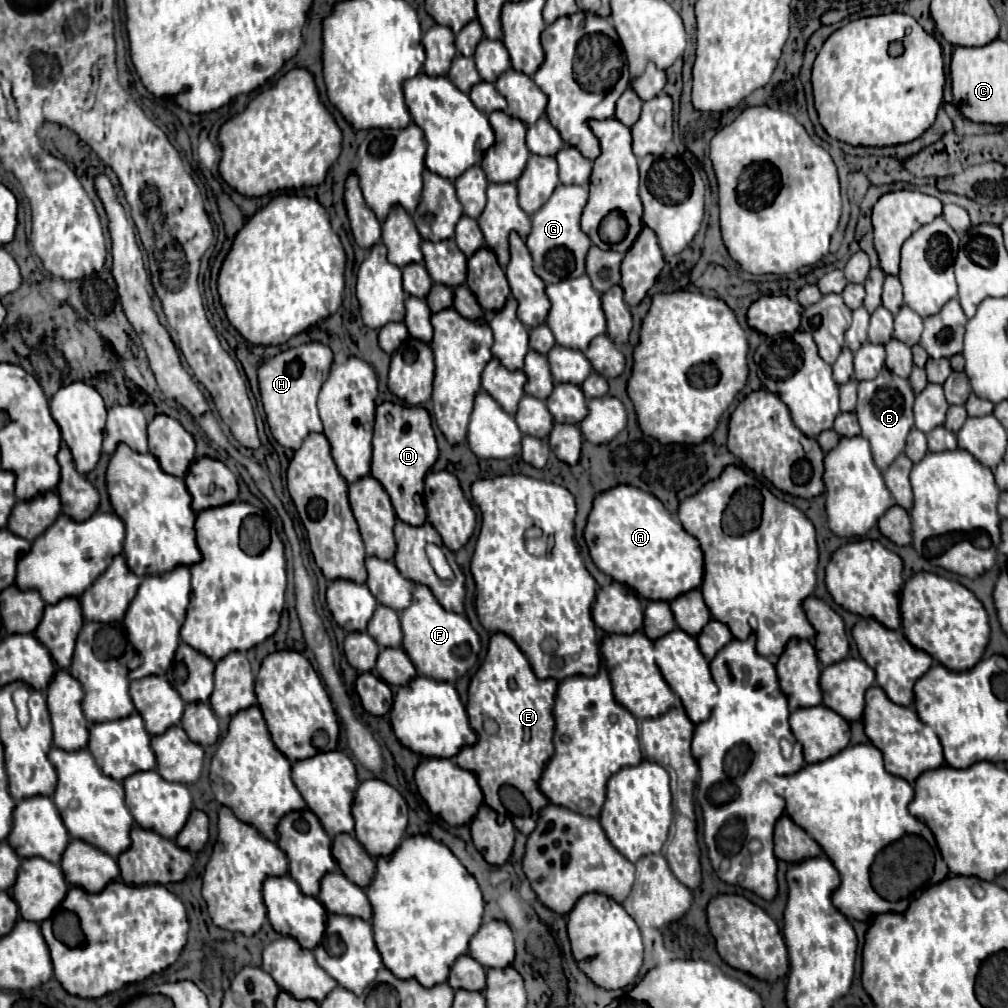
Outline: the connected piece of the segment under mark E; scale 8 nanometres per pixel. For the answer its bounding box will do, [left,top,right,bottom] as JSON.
[456,633,558,835]

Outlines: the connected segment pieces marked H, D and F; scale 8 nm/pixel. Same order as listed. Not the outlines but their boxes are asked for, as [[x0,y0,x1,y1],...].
[[258,341,334,451],[370,403,438,525],[400,585,480,683]]

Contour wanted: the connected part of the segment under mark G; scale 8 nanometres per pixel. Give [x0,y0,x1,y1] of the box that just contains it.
[526,185,592,283]

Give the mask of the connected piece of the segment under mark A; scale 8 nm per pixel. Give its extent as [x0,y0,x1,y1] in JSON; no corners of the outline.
[584,485,704,601]

